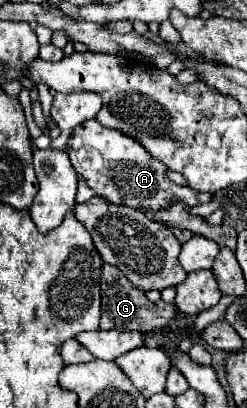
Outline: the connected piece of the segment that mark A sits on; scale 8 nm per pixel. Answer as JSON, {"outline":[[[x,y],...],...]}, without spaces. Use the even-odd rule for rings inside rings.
{"outline":[[[90,119],[90,121],[86,121],[74,129],[74,135],[68,141],[66,153],[68,153],[76,173],[86,179],[88,187],[92,187],[96,195],[100,195],[106,201],[116,203],[116,205],[126,205],[126,207],[134,207],[134,209],[136,207],[162,209],[162,207],[168,207],[174,199],[184,201],[190,207],[212,201],[210,193],[198,193],[190,187],[174,185],[166,177],[166,167],[160,161],[152,159],[140,143],[134,143],[134,139],[126,137],[120,131],[114,131],[114,129],[100,125],[96,119]],[[112,169],[114,171],[120,169],[120,175],[116,173],[112,177],[110,175]]]}

